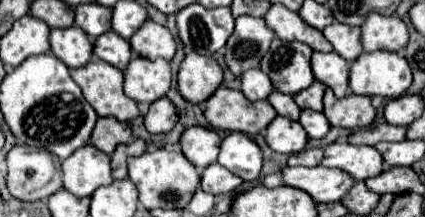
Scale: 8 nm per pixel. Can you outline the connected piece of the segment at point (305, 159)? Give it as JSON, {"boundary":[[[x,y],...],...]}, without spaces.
{"boundary":[[[308,149],[308,151],[300,151],[296,155],[290,155],[288,159],[288,165],[304,165],[304,167],[316,167],[320,165],[324,157],[324,151],[322,149]]]}

